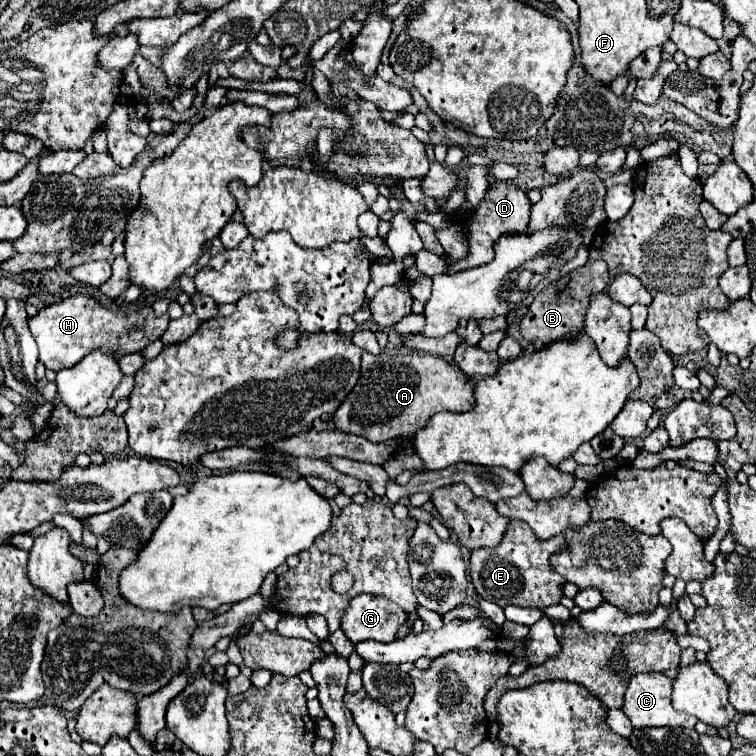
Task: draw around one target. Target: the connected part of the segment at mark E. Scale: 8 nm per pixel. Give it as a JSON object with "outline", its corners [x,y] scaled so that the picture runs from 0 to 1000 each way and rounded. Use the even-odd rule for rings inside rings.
{"outline":[[[675,689],[667,713],[661,721],[651,726],[630,726],[622,737],[622,766],[627,771],[627,779],[640,792],[661,800],[664,806],[672,800],[685,803],[722,803],[735,800],[743,790],[743,774],[749,766],[743,766],[735,755],[728,753],[728,734],[741,729],[741,724],[749,721],[746,708],[735,708],[725,716],[709,713],[701,697],[690,689]]]}

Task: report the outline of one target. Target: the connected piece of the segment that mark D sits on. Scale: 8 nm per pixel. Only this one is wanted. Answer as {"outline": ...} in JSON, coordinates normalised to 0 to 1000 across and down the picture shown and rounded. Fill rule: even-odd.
{"outline":[[[672,239],[651,242],[646,247],[638,269],[632,271],[632,276],[627,282],[622,282],[622,287],[616,287],[616,306],[619,306],[619,313],[622,313],[619,316],[622,319],[622,337],[616,343],[595,348],[593,361],[603,361],[603,358],[611,358],[611,356],[622,356],[622,353],[635,353],[635,351],[646,348],[648,343],[653,343],[651,324],[656,321],[656,316],[667,308],[696,306],[698,292],[701,292],[701,276],[704,276],[704,269],[688,247],[683,247],[680,242],[672,242]]]}

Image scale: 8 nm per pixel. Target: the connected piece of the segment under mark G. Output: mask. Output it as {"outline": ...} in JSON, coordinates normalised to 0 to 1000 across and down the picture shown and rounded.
{"outline":[[[479,784],[463,792],[463,800],[452,813],[450,829],[468,853],[484,845],[516,851],[534,821],[537,808],[529,806],[524,798]]]}

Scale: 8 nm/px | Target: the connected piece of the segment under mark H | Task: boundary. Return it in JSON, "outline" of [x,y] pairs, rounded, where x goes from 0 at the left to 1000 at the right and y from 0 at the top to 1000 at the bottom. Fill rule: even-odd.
{"outline":[[[98,390],[79,401],[69,401],[56,406],[50,417],[37,422],[37,433],[42,446],[53,459],[53,478],[71,491],[98,485],[114,467],[132,459],[138,464],[156,464],[156,470],[188,464],[204,448],[209,448],[225,427],[222,417],[206,419],[201,406],[180,409],[180,414],[153,414],[138,406],[122,390]]]}

